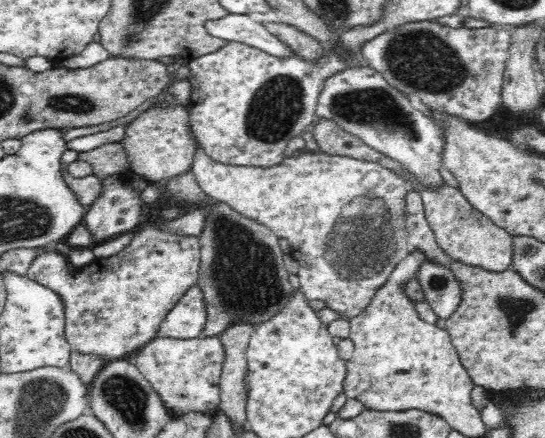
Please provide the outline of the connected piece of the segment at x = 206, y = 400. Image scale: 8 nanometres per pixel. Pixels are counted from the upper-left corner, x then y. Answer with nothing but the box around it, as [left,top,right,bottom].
[125,337,225,416]

